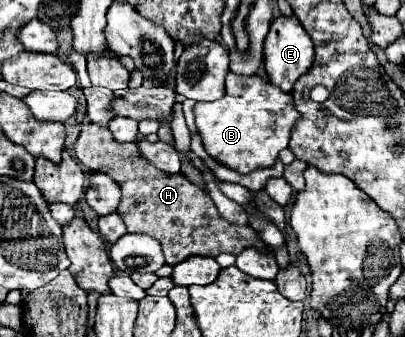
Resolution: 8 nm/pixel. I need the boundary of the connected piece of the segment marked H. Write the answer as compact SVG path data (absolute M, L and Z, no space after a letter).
M85 124L75 140L75 156L89 172L107 172L117 180L117 184L137 184L137 188L141 188L141 196L123 196L119 214L131 234L149 234L159 240L165 260L171 266L187 260L189 256L215 258L221 252L237 256L245 248L257 248L259 252L269 250L251 226L231 226L225 222L201 186L191 184L183 174L165 174L157 170L139 154L137 144L117 142L109 128Z

